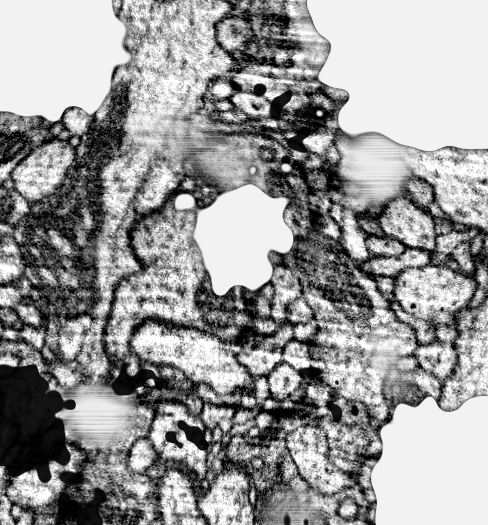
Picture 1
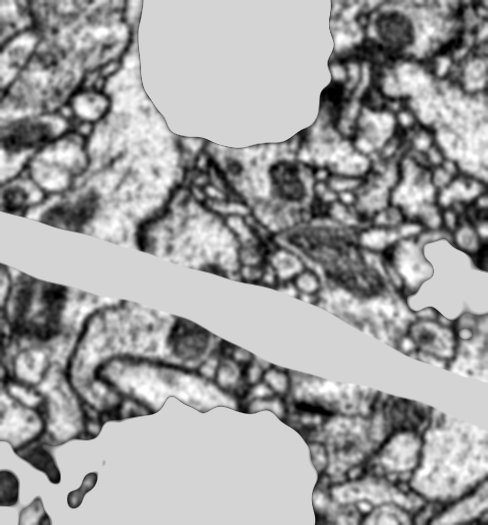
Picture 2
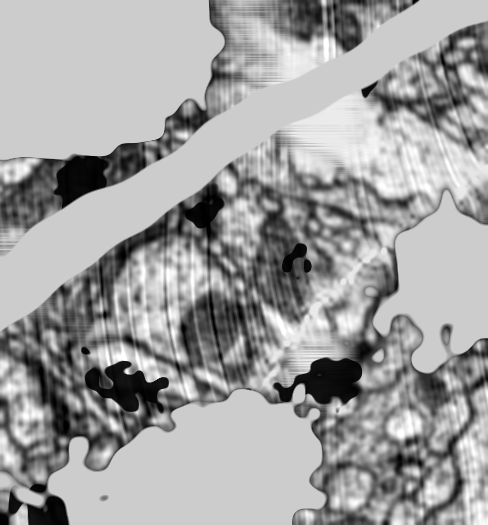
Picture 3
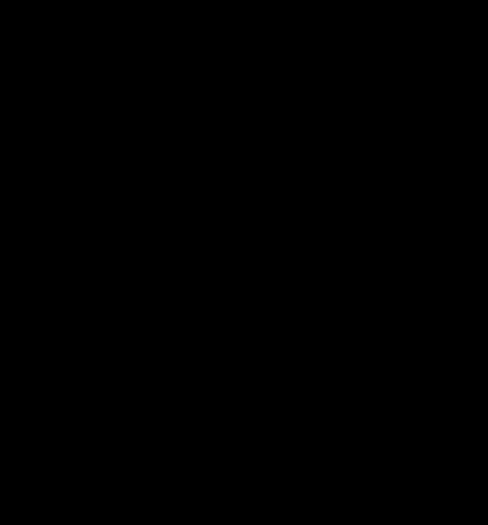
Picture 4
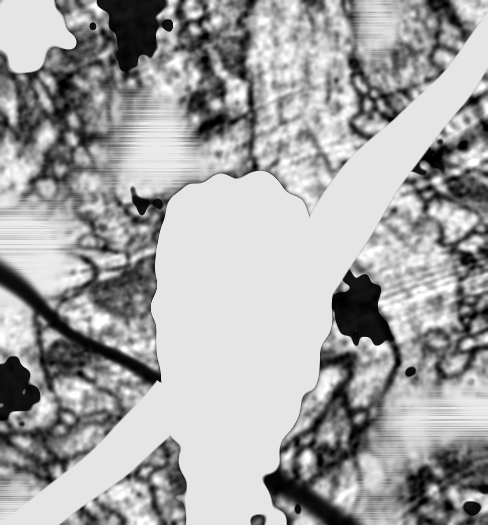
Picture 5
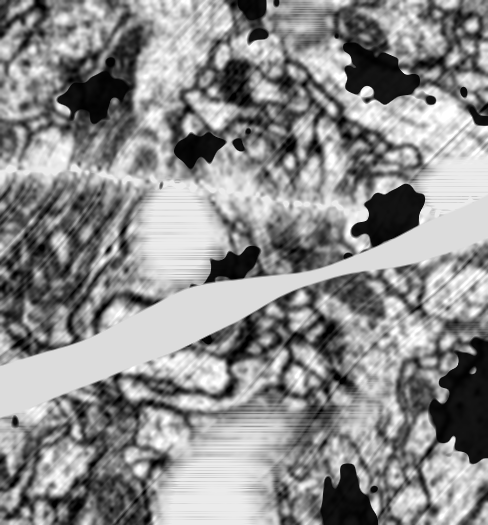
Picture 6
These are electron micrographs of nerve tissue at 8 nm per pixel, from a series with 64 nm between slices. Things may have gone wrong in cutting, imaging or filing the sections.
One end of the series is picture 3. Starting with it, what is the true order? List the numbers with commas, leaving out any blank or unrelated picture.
3, 6, 1, 2, 5

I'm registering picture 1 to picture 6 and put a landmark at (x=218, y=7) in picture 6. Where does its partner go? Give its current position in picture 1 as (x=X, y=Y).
(x=209, y=44)

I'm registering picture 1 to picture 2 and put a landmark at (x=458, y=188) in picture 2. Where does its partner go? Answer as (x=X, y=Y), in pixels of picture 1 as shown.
(x=460, y=234)

